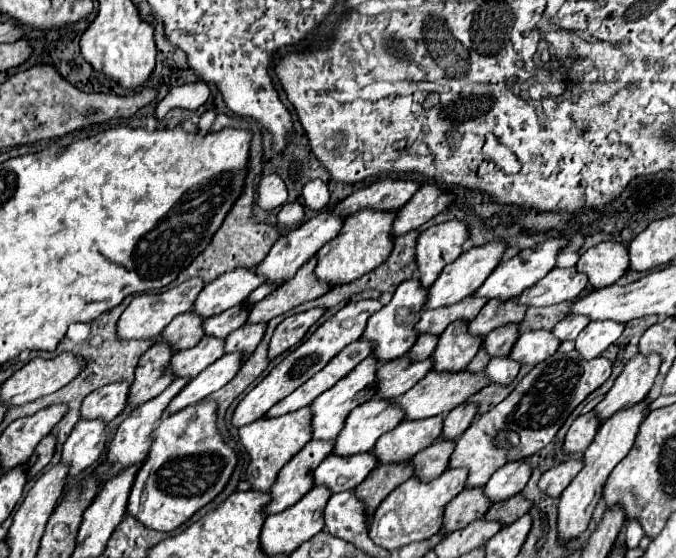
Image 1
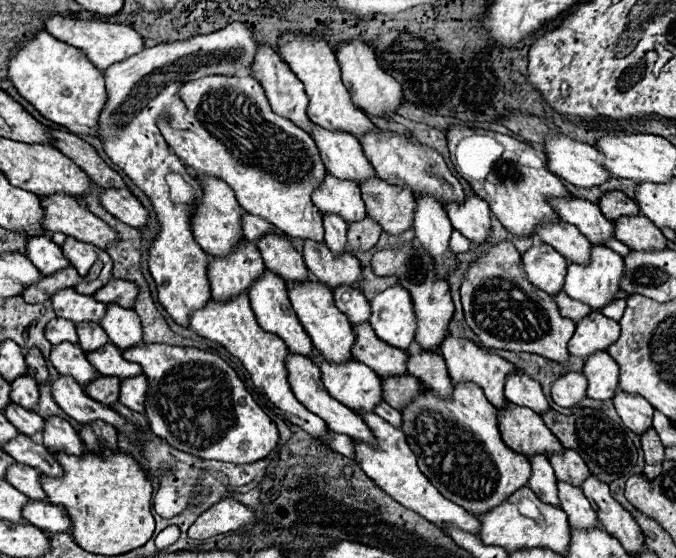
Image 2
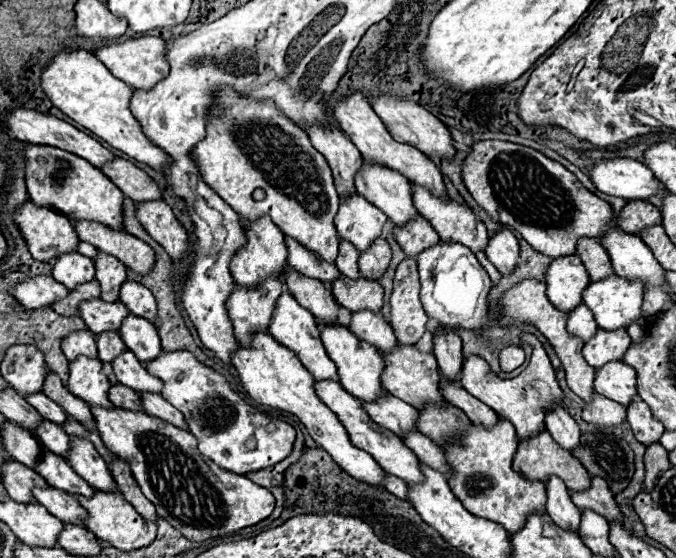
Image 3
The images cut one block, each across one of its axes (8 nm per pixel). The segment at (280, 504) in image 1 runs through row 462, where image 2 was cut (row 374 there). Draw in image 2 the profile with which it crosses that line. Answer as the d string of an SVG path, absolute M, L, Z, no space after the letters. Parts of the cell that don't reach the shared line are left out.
M288 350L288 356L286 356L286 372L290 376L290 388L294 388L294 396L298 400L302 400L302 404L314 412L316 416L320 416L330 430L338 432L338 434L346 434L350 438L356 438L356 440L362 440L362 442L368 442L372 444L374 442L374 436L372 432L368 430L368 426L360 420L360 416L356 416L350 408L346 408L344 404L338 404L338 400L334 400L326 388L322 388L322 380L320 380L320 372L318 372L318 366L310 362L310 358L302 356L302 354L296 354L296 352L290 352Z

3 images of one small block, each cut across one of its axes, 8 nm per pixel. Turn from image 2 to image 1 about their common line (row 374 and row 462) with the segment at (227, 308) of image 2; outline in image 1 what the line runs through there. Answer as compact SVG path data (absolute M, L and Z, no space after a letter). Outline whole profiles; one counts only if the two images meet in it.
M300 408L296 412L288 412L278 418L260 418L252 424L246 424L240 428L240 442L250 454L250 466L248 466L248 482L252 484L252 490L270 492L280 468L296 456L306 442L312 440L312 412L310 408Z

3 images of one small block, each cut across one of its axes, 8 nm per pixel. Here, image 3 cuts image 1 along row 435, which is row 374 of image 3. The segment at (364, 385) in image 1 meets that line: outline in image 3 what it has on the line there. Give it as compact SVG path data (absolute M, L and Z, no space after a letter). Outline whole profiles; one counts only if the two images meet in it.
M282 292L282 296L276 302L276 308L274 308L274 314L272 314L272 322L270 322L270 334L282 346L286 346L288 350L292 350L300 358L300 362L304 364L304 368L310 370L316 380L338 380L336 364L328 358L328 354L324 350L324 344L320 340L320 330L318 330L316 318L310 312L306 312L306 308L302 308L294 300L294 296L290 296L288 292Z

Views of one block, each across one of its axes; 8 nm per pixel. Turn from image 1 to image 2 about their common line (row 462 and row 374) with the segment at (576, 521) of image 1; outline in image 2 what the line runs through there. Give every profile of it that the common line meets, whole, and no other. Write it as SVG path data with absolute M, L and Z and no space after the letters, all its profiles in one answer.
M594 352L584 358L584 376L588 380L586 396L594 400L610 400L618 390L618 368L606 352Z

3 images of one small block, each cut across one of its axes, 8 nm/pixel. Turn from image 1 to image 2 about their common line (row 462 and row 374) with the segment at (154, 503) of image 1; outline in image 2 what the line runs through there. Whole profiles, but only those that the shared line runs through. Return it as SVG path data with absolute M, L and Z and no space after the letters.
M138 344L138 348L128 348L126 352L122 352L122 356L142 366L144 376L148 378L144 416L148 418L150 432L164 438L170 446L182 452L190 452L192 456L234 462L234 464L258 462L276 448L278 444L276 424L254 402L242 380L222 358L198 348L168 346L168 344Z

